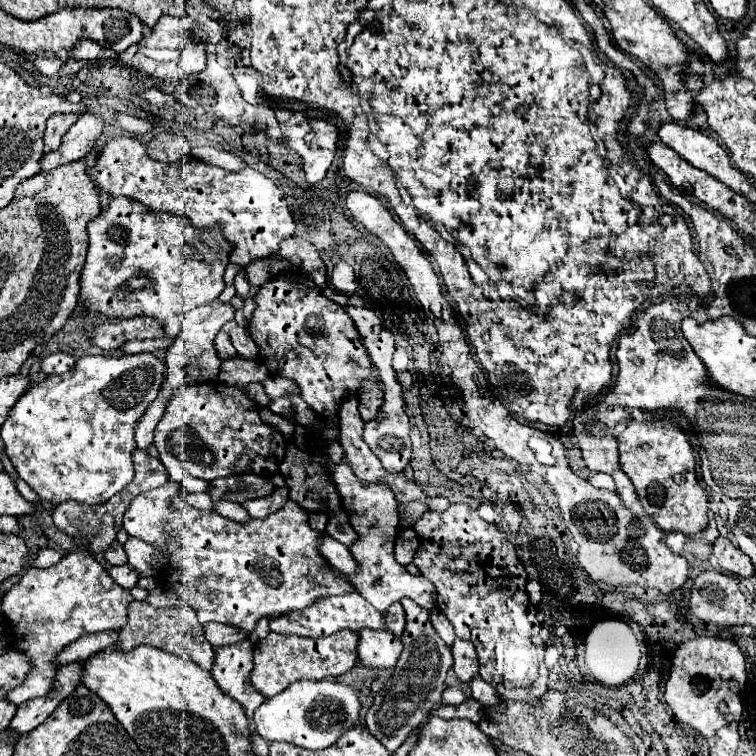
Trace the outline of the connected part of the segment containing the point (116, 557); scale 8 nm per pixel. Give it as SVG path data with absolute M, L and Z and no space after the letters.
M114 541L114 545L110 545L110 549L104 551L104 559L110 561L112 565L124 565L124 563L128 563L128 555L124 551L124 545L118 543L118 541Z

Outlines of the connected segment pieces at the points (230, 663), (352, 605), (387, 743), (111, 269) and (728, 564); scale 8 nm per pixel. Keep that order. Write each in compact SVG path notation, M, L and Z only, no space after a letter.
M244 639L238 645L228 645L214 651L216 663L210 671L212 677L226 695L234 697L240 705L244 705L246 715L252 719L254 709L264 703L264 697L250 683L250 673L254 669L252 641Z
M346 593L346 595L336 595L336 597L324 597L316 601L312 607L304 611L294 611L290 615L274 617L270 619L270 631L280 633L280 635L300 635L300 637L326 637L332 635L340 629L352 629L352 631L362 631L364 627L368 629L384 629L384 615L376 611L360 593Z
M402 599L400 603L406 611L406 629L402 633L404 651L394 667L392 677L386 681L382 691L374 695L374 705L366 713L368 731L388 749L388 753L394 753L406 741L410 731L426 721L428 713L440 705L440 695L446 689L444 679L452 667L452 651L434 631L430 611L422 609L410 599Z
M112 197L110 205L106 209L102 209L98 213L98 217L94 217L88 225L88 257L86 257L86 265L82 269L82 291L80 291L82 301L84 301L84 311L100 311L106 317L150 315L150 317L156 317L162 323L166 335L174 339L180 333L184 313L188 313L194 307L200 307L200 305L206 305L206 303L214 301L222 293L222 289L226 287L224 285L224 269L230 263L230 249L234 249L234 247L230 245L230 241L226 241L226 237L222 237L222 229L218 229L218 227L214 227L214 229L194 229L194 225L190 225L190 221L186 221L186 217L182 217L182 215L154 213L152 209L146 209L146 207L136 209L134 205L140 205L140 203L130 201L128 197Z
M716 541L714 547L722 547L722 555L716 555L716 557L718 557L720 567L726 573L732 573L738 577L752 577L754 565L750 557L746 557L736 545L732 545L730 541Z

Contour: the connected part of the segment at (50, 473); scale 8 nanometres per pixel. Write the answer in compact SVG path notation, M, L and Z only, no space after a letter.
M150 351L122 357L80 357L70 373L50 375L18 399L2 425L2 441L6 445L6 455L10 457L18 475L40 495L42 501L48 501L52 505L58 505L68 499L86 505L98 505L108 501L112 495L122 491L134 477L134 427L146 407L156 399L164 375L164 357L156 357Z

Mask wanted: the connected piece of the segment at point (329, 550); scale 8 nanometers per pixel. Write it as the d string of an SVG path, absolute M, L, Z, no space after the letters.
M324 537L320 541L320 553L324 555L324 559L338 569L344 575L356 573L358 571L358 563L354 561L354 557L350 557L350 551L346 545L342 545L340 541L334 541L332 537Z

